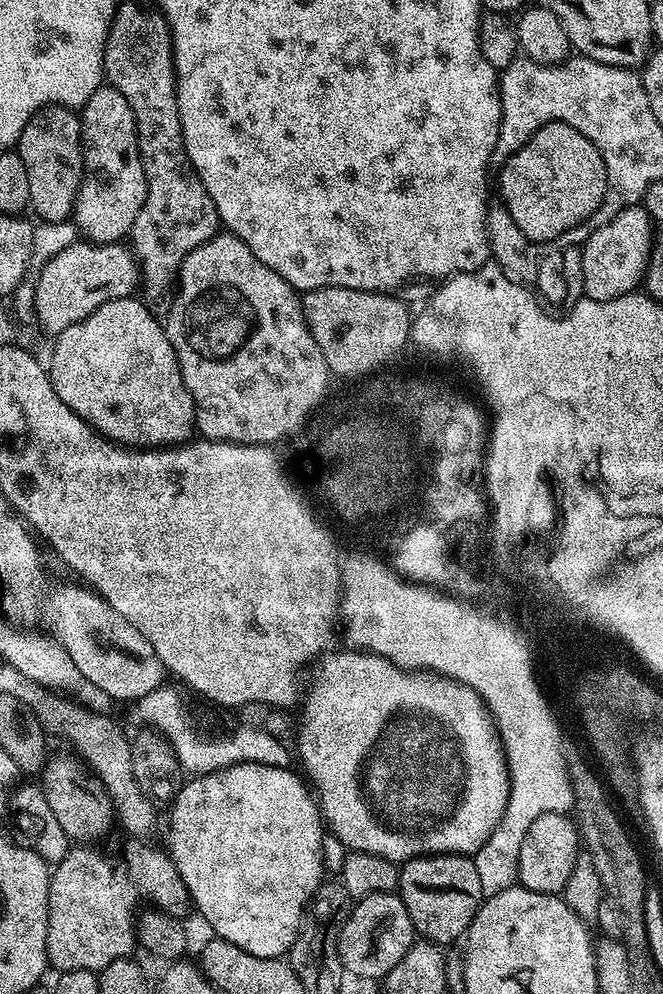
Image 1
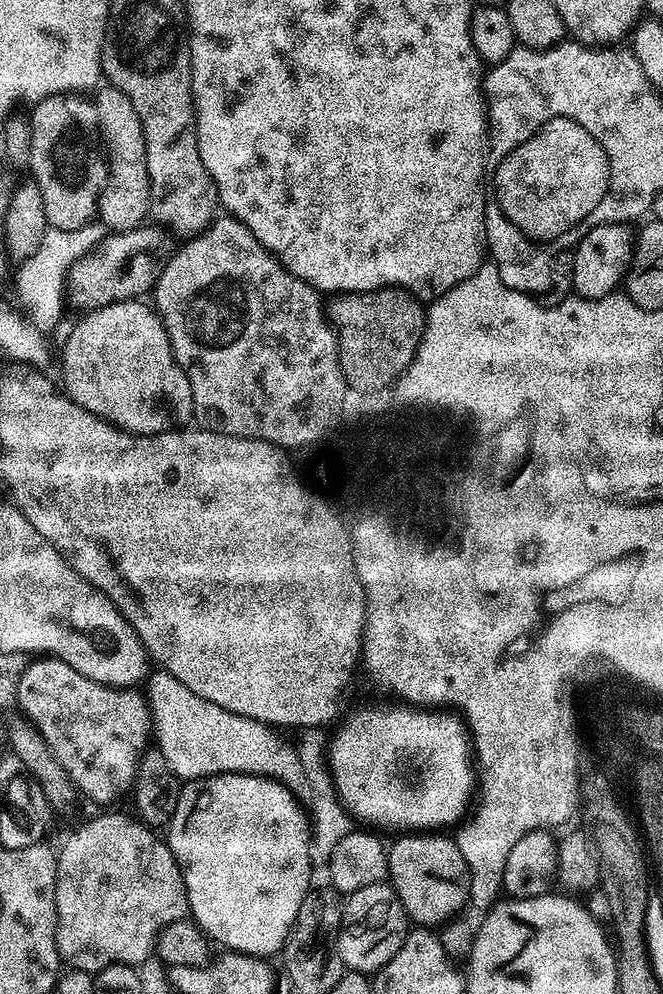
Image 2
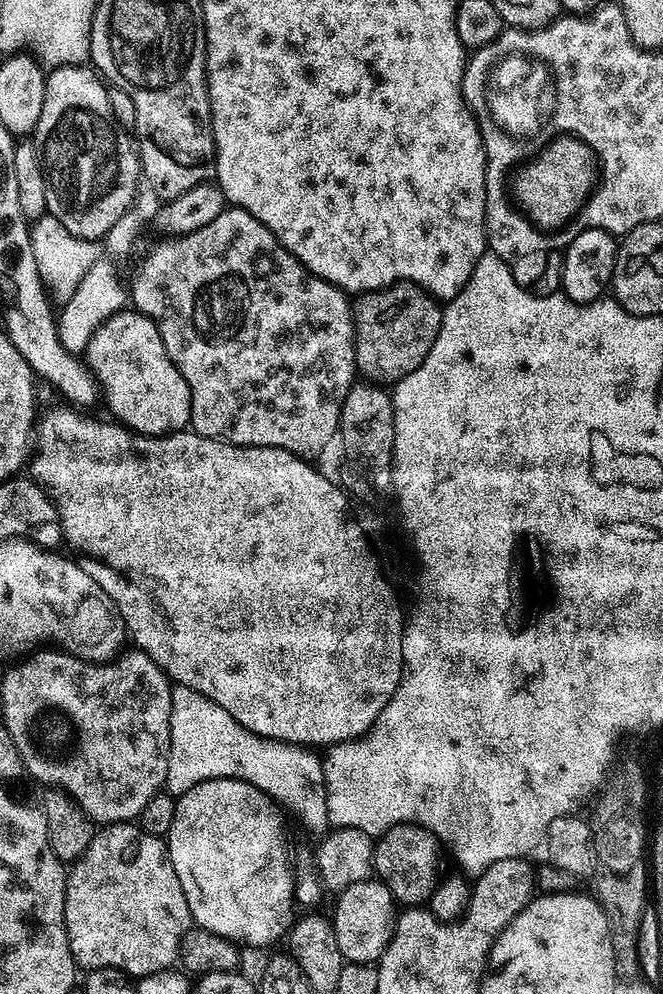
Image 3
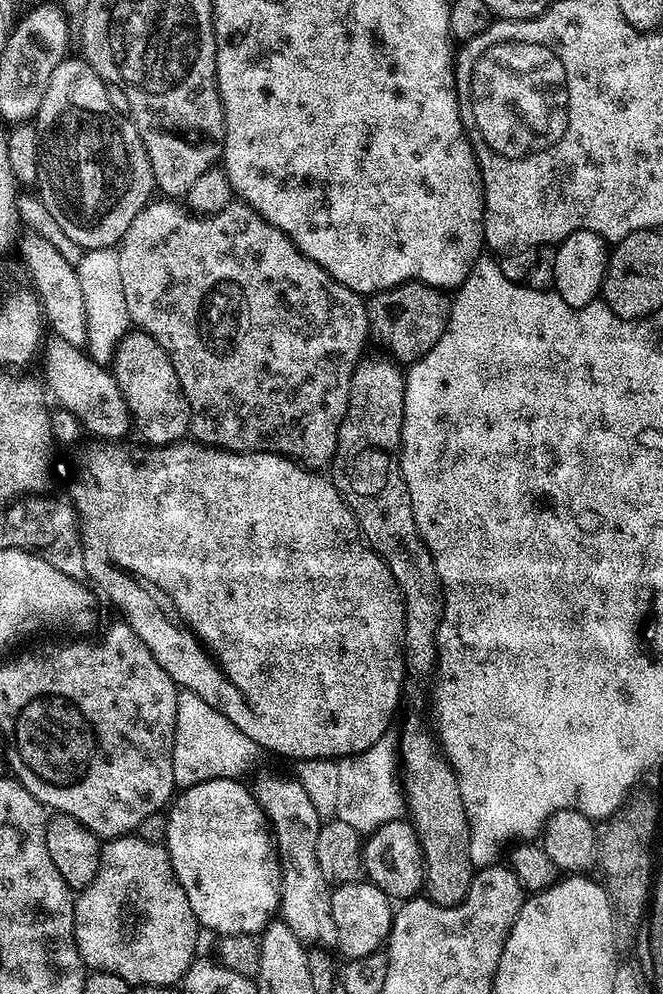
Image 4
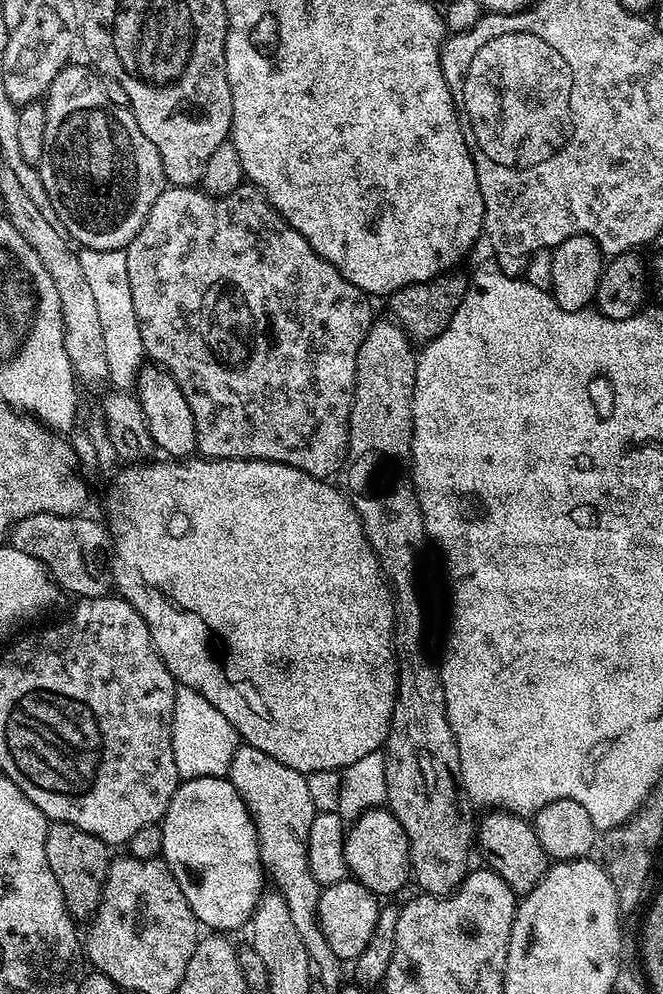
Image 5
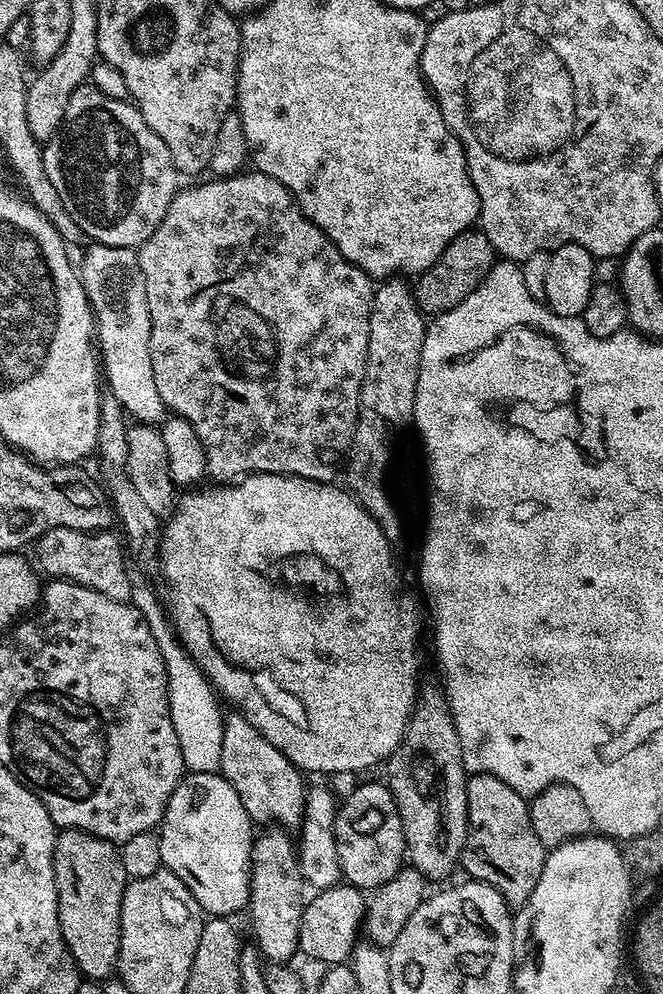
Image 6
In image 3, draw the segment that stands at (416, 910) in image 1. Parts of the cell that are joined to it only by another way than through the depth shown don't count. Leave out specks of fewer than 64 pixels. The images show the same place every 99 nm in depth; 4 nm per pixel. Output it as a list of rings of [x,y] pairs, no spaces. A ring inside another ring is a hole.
[[[396,824],[387,828],[375,841],[372,867],[381,884],[390,890],[393,900],[404,906],[428,902],[438,885],[442,845],[432,833],[418,824]]]

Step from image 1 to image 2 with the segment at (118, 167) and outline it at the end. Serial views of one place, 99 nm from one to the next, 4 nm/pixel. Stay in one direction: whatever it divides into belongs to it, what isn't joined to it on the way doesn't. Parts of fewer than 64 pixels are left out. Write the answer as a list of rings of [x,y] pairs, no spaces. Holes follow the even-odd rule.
[[[104,86],[96,94],[94,103],[100,119],[100,131],[110,153],[110,175],[104,186],[104,195],[100,197],[98,212],[113,233],[128,232],[132,228],[141,227],[149,219],[152,207],[152,187],[142,122],[138,118],[138,110],[134,110],[134,102],[130,102],[122,90]]]

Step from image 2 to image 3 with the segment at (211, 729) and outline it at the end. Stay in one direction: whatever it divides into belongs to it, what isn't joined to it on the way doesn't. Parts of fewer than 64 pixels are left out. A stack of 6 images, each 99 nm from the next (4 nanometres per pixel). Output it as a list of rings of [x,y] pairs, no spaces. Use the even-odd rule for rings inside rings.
[[[172,684],[170,762],[164,788],[173,797],[179,798],[207,780],[241,780],[265,792],[285,813],[293,812],[310,835],[320,838],[330,825],[322,760],[312,752],[315,751],[303,744],[254,734],[254,730],[246,730],[246,726],[230,718],[218,702],[210,702],[210,698],[190,690],[190,686]]]

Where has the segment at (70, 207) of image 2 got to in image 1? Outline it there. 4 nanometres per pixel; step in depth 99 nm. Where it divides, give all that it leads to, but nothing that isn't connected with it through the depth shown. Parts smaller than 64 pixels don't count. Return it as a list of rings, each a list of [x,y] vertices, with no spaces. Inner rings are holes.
[[[59,106],[43,108],[38,116],[24,127],[27,138],[21,139],[18,151],[22,162],[28,164],[31,207],[36,208],[41,221],[62,223],[73,215],[80,182],[84,178],[82,120],[73,109]]]

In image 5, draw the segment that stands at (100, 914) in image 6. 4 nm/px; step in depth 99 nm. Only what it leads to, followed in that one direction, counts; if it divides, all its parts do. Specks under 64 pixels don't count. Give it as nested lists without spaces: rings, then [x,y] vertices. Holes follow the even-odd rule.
[[[49,823],[46,834],[46,862],[50,862],[50,870],[54,873],[54,878],[58,878],[58,886],[62,886],[68,912],[77,921],[87,921],[100,905],[102,890],[108,877],[108,852],[109,845],[94,834],[86,834],[86,830],[78,830],[78,826]]]

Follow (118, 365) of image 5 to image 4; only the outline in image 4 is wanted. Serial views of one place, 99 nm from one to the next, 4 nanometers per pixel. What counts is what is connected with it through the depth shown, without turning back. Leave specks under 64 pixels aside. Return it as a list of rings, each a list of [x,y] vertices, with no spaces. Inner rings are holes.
[[[111,248],[87,249],[77,261],[76,269],[82,283],[82,296],[86,305],[87,336],[85,349],[96,364],[107,365],[112,361],[116,345],[131,327],[129,310],[122,287],[122,274],[119,273],[119,251]]]

